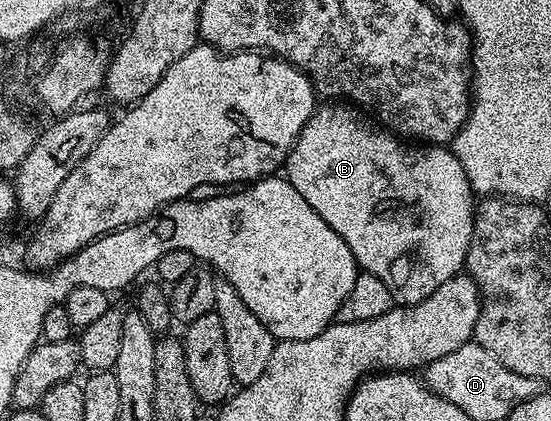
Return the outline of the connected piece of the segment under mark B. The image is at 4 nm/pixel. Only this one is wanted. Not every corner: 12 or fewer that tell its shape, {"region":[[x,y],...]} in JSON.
{"region":[[320,106],[285,177],[420,303],[464,270],[454,150]]}

